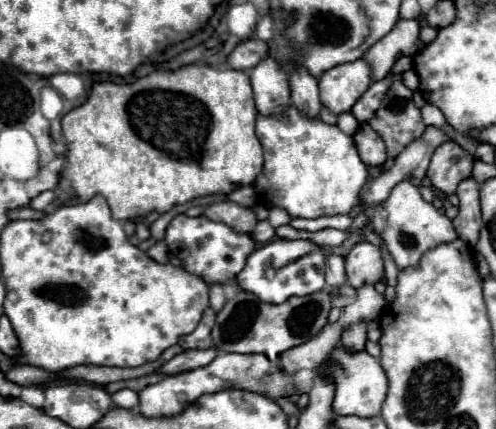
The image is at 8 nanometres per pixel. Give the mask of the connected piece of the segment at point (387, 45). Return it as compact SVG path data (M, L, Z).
M419 15L417 19L409 21L401 19L391 33L387 33L383 39L371 45L371 49L365 53L363 59L369 63L373 81L385 79L401 55L413 55L417 51L415 41L419 39L421 31L419 19L425 19L425 15Z

